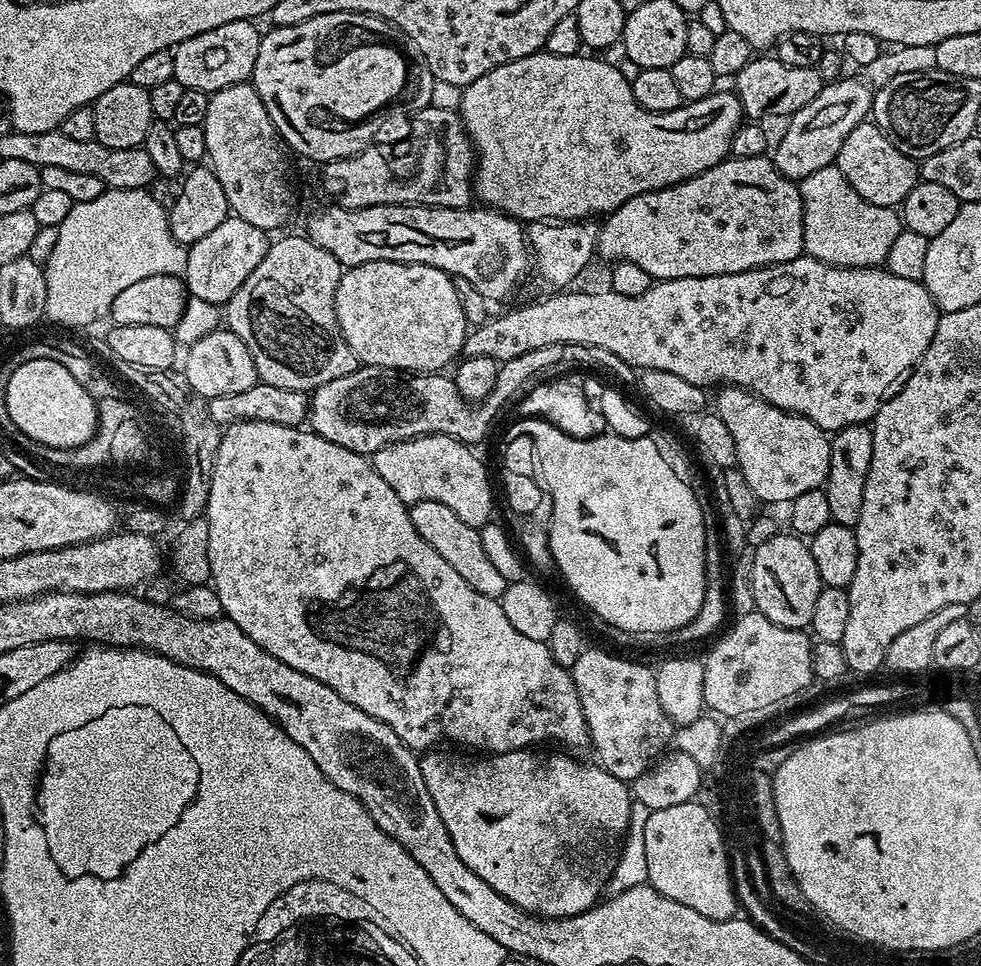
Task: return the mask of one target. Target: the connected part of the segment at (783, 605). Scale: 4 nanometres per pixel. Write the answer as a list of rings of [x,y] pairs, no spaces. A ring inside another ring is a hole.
[[[777,534],[770,537],[762,545],[756,546],[754,554],[754,564],[751,579],[750,595],[754,603],[755,611],[770,618],[778,626],[787,628],[807,629],[814,618],[814,606],[818,603],[818,594],[821,590],[820,575],[818,574],[818,565],[814,563],[814,554],[807,539],[801,538],[795,534]]]

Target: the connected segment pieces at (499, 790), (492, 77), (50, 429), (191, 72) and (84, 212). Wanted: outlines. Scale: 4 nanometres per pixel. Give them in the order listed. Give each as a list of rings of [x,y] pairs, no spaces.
[[[428,750],[423,753],[419,757],[420,762],[420,773],[422,774],[422,778],[426,782],[426,790],[430,790],[430,798],[434,798],[434,806],[438,810],[438,818],[442,818],[442,822],[446,826],[446,830],[450,834],[450,842],[454,842],[454,850],[458,850],[458,858],[462,858],[462,862],[466,862],[466,866],[470,866],[470,870],[474,870],[474,874],[478,874],[478,878],[482,878],[482,882],[486,882],[490,886],[494,888],[494,890],[498,890],[498,894],[502,894],[502,898],[506,898],[510,902],[514,904],[514,906],[518,906],[519,908],[523,908],[524,911],[533,913],[537,916],[542,916],[545,918],[559,918],[561,916],[576,916],[579,912],[586,912],[589,908],[595,908],[598,901],[601,899],[602,889],[606,884],[606,866],[604,868],[604,864],[600,861],[600,855],[603,852],[608,852],[617,847],[624,839],[625,832],[628,829],[628,823],[630,822],[630,814],[631,814],[631,804],[633,799],[630,795],[630,788],[625,781],[619,780],[618,778],[614,778],[611,776],[605,768],[600,767],[599,763],[591,762],[592,764],[579,764],[578,761],[575,760],[575,755],[565,754],[560,750],[552,750],[556,752],[544,752],[548,750],[521,750],[519,752],[497,752],[495,754],[480,754],[475,758],[477,760],[471,760],[468,756],[455,756],[452,752],[440,752],[441,750]]]
[[[546,51],[535,52],[526,58],[518,58],[514,62],[506,62],[486,74],[482,78],[474,78],[474,82],[462,89],[460,93],[460,107],[458,115],[460,123],[464,126],[469,140],[472,142],[474,152],[474,192],[481,205],[489,209],[502,212],[506,216],[513,216],[521,222],[539,222],[542,220],[587,220],[589,218],[603,218],[609,212],[618,210],[622,202],[634,198],[643,192],[653,192],[659,188],[669,188],[681,184],[683,180],[694,178],[710,166],[720,164],[731,153],[732,136],[742,123],[742,109],[740,99],[735,91],[723,92],[717,90],[712,95],[685,103],[683,107],[675,108],[669,112],[647,112],[634,102],[632,85],[615,63],[607,64],[604,60],[595,60],[592,56],[577,54],[574,56],[555,56]]]
[[[35,359],[34,362],[23,363],[19,366],[18,370],[10,375],[9,385],[6,386],[5,392],[6,410],[10,418],[14,420],[15,426],[18,426],[18,430],[28,435],[37,445],[44,444],[46,447],[54,448],[76,448],[91,439],[97,427],[97,403],[69,370],[62,366],[61,362],[47,359]]]
[[[235,20],[226,22],[222,26],[214,26],[214,30],[206,30],[202,34],[194,34],[186,38],[181,44],[171,49],[174,58],[174,74],[176,80],[183,88],[193,88],[206,93],[217,92],[226,86],[245,83],[251,77],[254,70],[254,58],[258,58],[258,46],[260,45],[261,29],[255,28],[252,20]]]
[[[109,188],[91,202],[73,204],[70,214],[66,214],[58,228],[54,252],[48,263],[43,265],[46,316],[49,321],[52,319],[54,323],[65,324],[68,328],[84,328],[99,316],[107,317],[111,313],[114,298],[118,298],[126,286],[134,286],[134,282],[142,282],[142,278],[179,277],[183,273],[188,261],[188,248],[179,244],[170,234],[165,205],[160,205],[150,193],[142,188]]]

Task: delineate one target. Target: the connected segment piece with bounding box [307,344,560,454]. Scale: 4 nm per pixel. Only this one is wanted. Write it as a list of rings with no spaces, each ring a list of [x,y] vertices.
[[[551,344],[503,361],[494,390],[475,406],[456,391],[455,379],[448,377],[447,380],[444,374],[407,376],[395,368],[379,368],[373,364],[360,366],[355,372],[334,378],[334,382],[326,382],[311,393],[307,423],[311,431],[326,438],[326,442],[346,446],[346,450],[361,454],[371,454],[388,444],[430,434],[442,434],[476,446],[504,400],[525,387],[524,376],[536,372],[536,368],[544,368],[544,364],[552,364],[556,356],[560,356],[560,352],[556,352],[556,344]]]

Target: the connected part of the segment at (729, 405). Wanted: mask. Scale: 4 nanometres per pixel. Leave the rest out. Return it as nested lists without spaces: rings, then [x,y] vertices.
[[[724,386],[716,396],[714,412],[719,415],[734,438],[736,463],[757,501],[787,505],[808,490],[820,488],[830,470],[829,433],[824,432],[810,418],[783,412],[767,404],[745,388]]]

